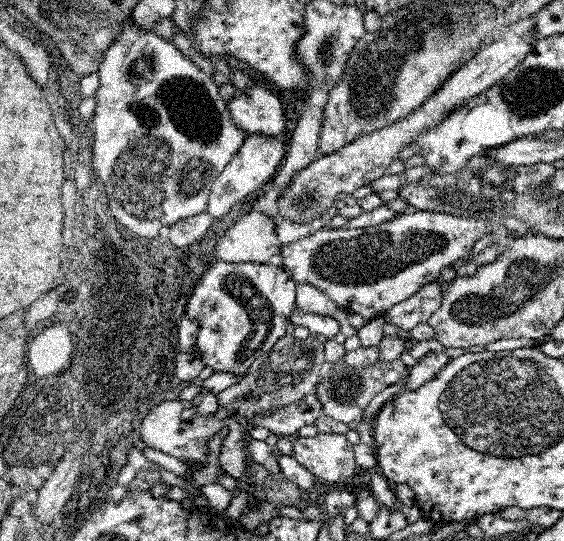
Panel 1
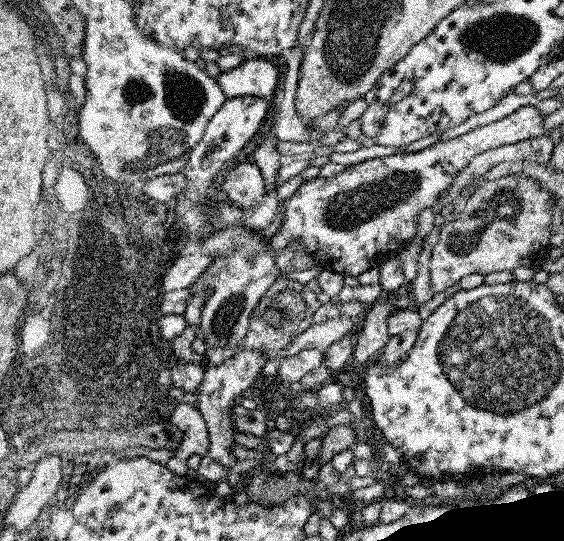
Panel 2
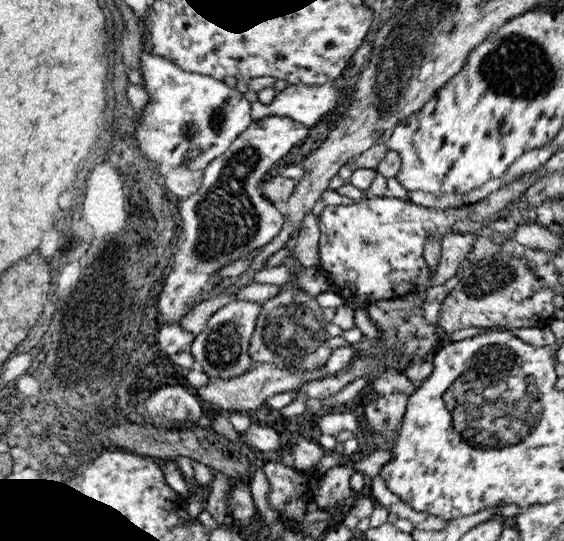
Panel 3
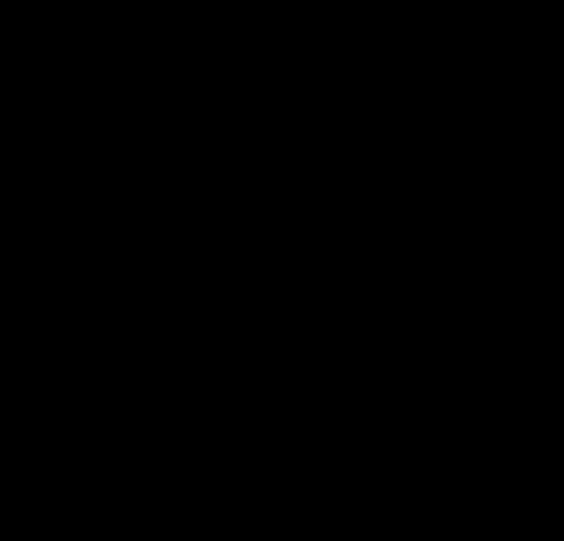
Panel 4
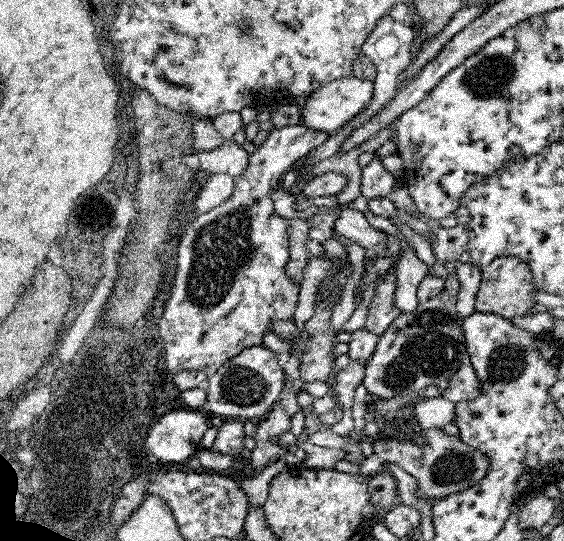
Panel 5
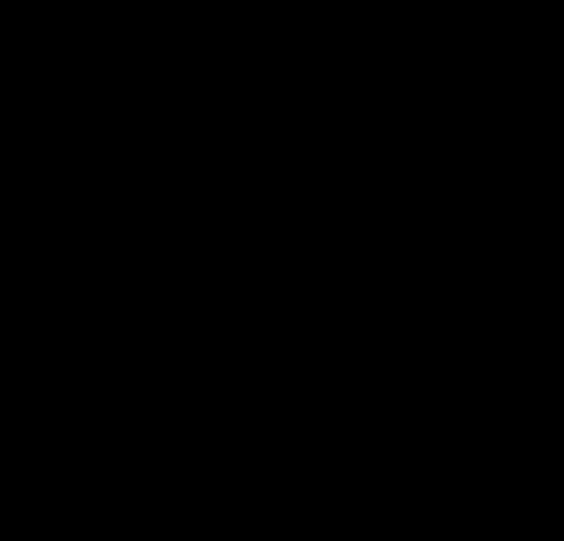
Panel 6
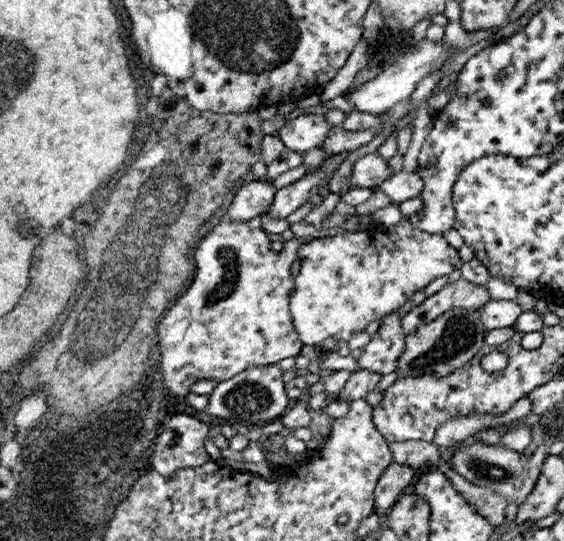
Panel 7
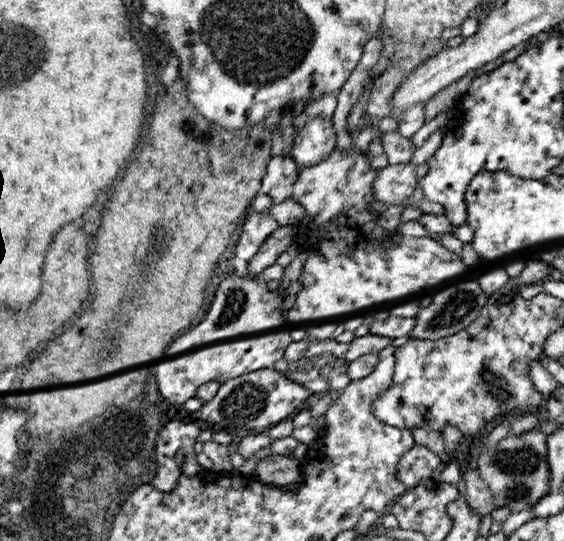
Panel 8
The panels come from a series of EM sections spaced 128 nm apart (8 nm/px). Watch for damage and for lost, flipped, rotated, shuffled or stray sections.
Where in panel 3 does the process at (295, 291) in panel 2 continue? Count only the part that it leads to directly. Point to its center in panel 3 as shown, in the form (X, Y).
(292, 323)

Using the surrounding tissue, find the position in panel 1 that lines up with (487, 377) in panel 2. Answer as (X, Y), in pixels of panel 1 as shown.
(497, 426)

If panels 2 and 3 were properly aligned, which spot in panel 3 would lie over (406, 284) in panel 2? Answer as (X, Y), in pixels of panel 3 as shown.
(412, 327)

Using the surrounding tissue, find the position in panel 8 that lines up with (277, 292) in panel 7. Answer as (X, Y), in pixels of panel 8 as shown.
(280, 316)

